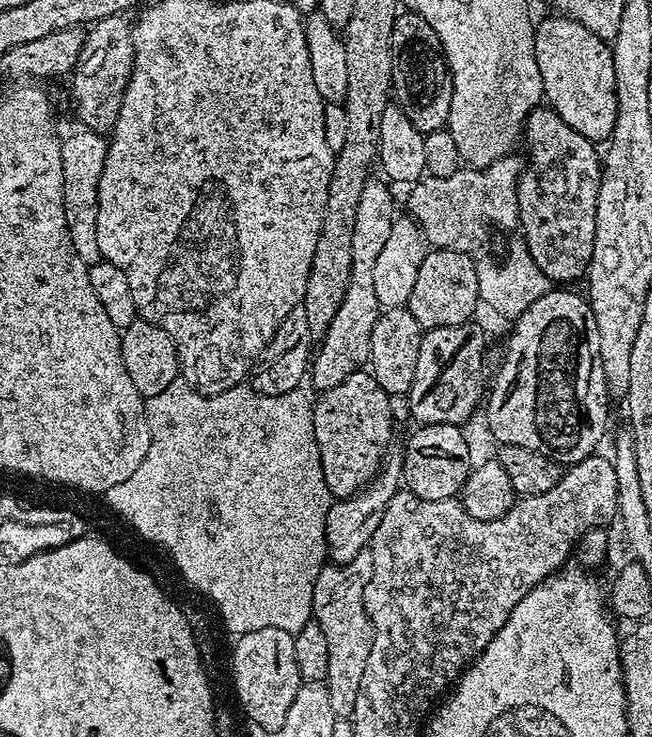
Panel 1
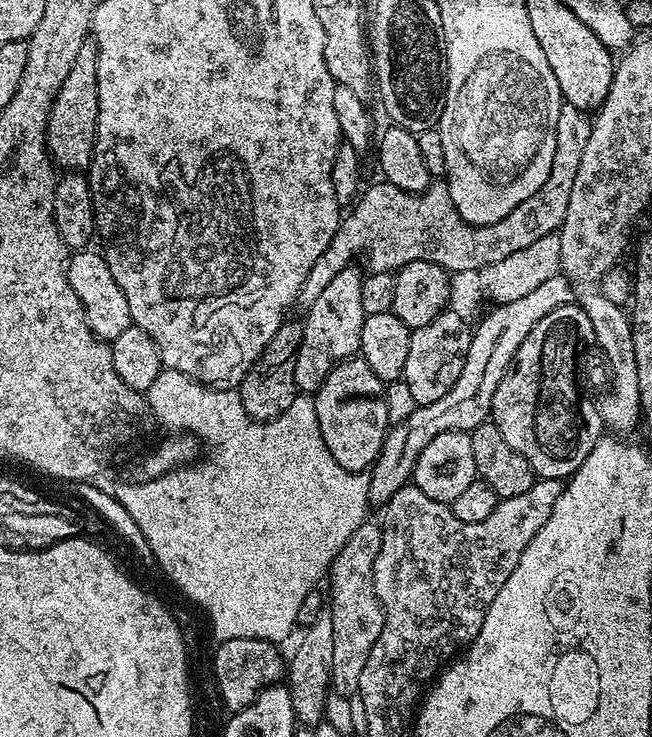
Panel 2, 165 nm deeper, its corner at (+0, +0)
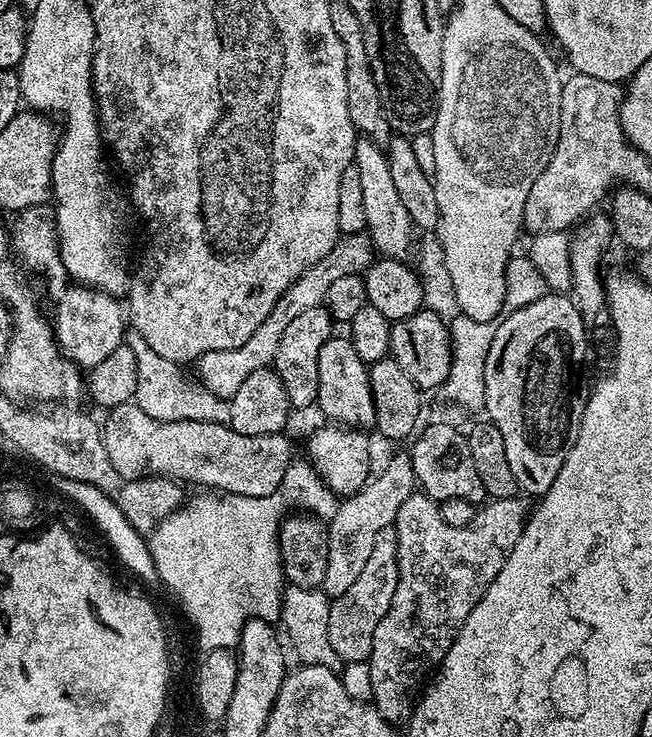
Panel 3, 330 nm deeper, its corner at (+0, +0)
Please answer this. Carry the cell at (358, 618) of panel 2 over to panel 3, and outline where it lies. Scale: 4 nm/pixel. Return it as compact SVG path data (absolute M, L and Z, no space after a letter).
M395 527L378 530L374 551L366 561L362 574L350 585L346 594L335 597L329 606L329 638L334 653L345 665L367 661L374 646L374 630L378 622L386 618L394 602L394 590L398 586L398 538Z

